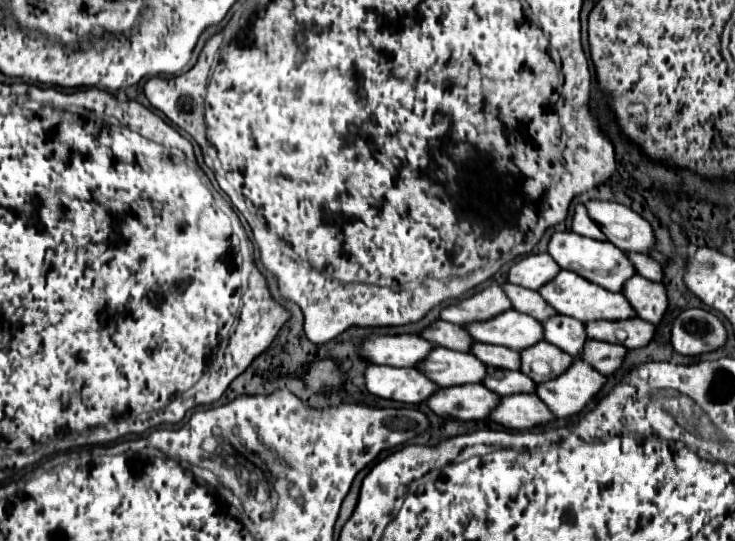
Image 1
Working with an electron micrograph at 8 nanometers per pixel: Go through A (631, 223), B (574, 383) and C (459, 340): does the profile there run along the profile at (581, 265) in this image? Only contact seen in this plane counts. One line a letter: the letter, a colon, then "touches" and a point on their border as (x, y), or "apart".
A: touches (616, 246)
B: apart
C: apart

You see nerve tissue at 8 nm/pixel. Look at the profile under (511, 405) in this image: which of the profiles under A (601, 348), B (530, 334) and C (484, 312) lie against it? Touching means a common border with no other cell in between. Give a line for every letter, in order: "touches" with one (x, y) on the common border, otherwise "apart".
A: apart
B: apart
C: apart

